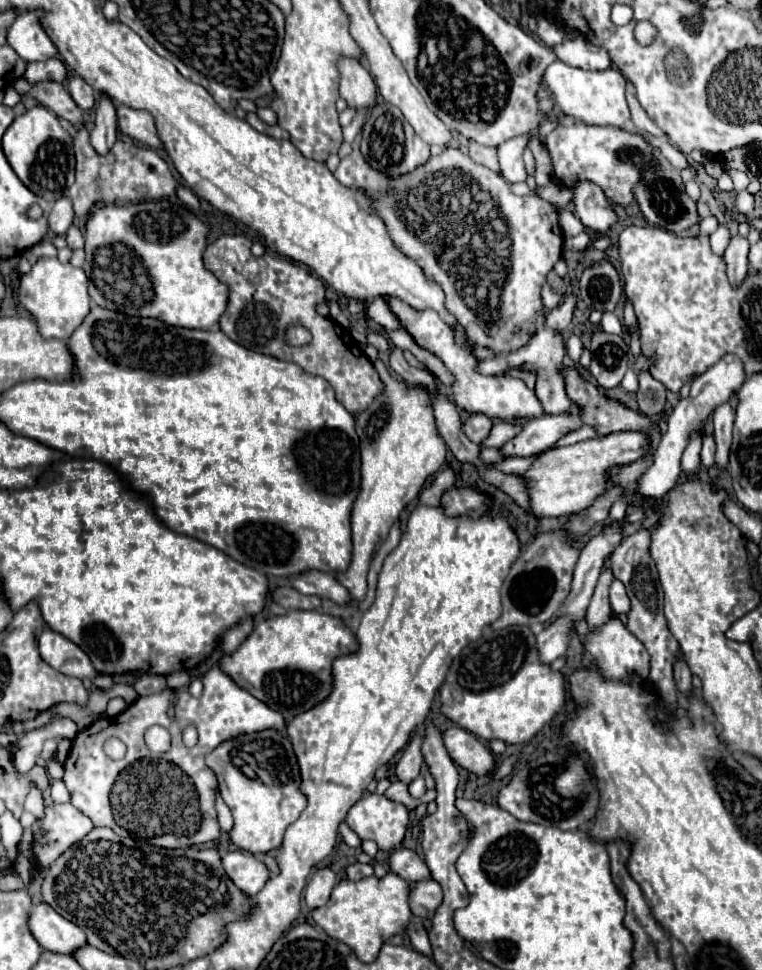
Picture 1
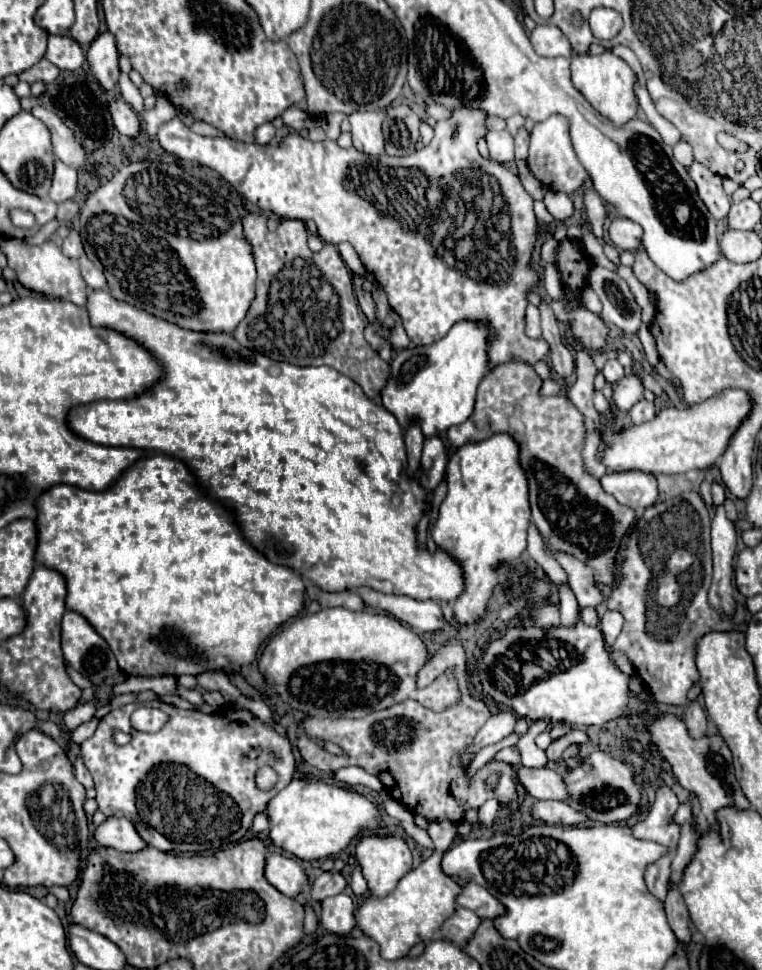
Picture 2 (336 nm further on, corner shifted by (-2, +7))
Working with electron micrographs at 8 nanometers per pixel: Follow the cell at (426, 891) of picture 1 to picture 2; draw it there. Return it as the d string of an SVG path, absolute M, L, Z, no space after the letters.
M459 906L455 914L449 920L445 920L445 924L441 926L441 934L445 934L443 938L451 940L453 944L465 946L473 938L475 930L479 928L479 922L481 918L473 910Z

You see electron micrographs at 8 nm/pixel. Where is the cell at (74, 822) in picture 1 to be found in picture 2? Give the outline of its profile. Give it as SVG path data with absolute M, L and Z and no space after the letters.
M107 818L97 828L95 838L101 846L111 846L119 852L139 852L147 848L147 842L143 842L127 818Z

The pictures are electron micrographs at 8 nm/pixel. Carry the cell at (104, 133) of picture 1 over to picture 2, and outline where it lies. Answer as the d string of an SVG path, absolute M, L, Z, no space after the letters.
M109 30L101 32L91 42L91 48L87 52L87 60L89 60L89 66L91 66L93 74L95 74L95 78L99 80L99 84L105 90L111 90L113 86L117 86L119 52L117 52L115 36Z

